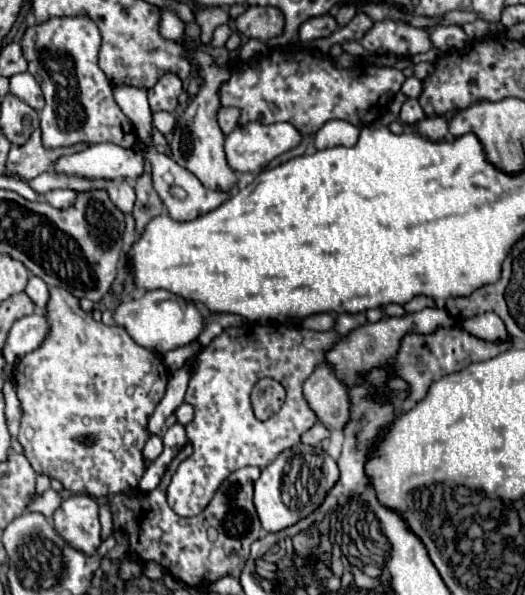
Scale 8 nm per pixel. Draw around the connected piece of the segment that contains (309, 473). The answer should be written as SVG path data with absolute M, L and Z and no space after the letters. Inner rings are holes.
M298 442L290 450L278 454L276 460L262 468L260 478L254 482L254 506L258 510L262 528L266 532L278 532L314 512L316 506L320 506L324 500L324 494L330 490L330 486L336 484L336 478L336 460L332 460L320 446Z

